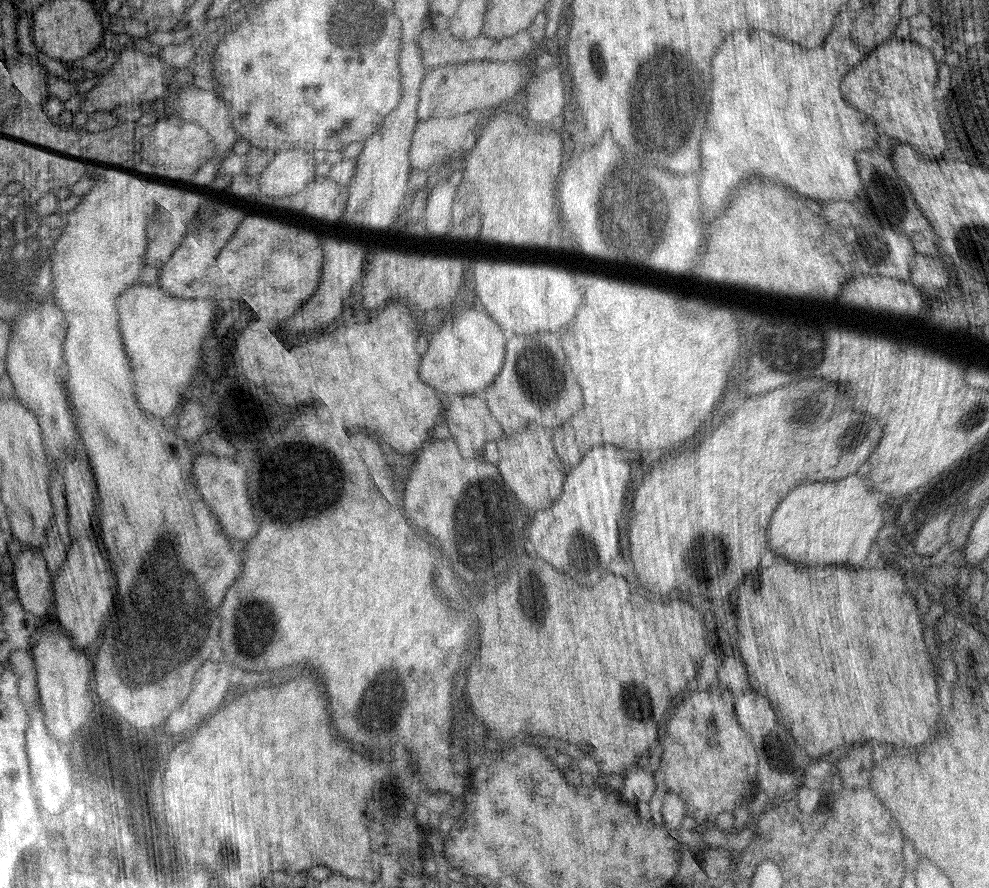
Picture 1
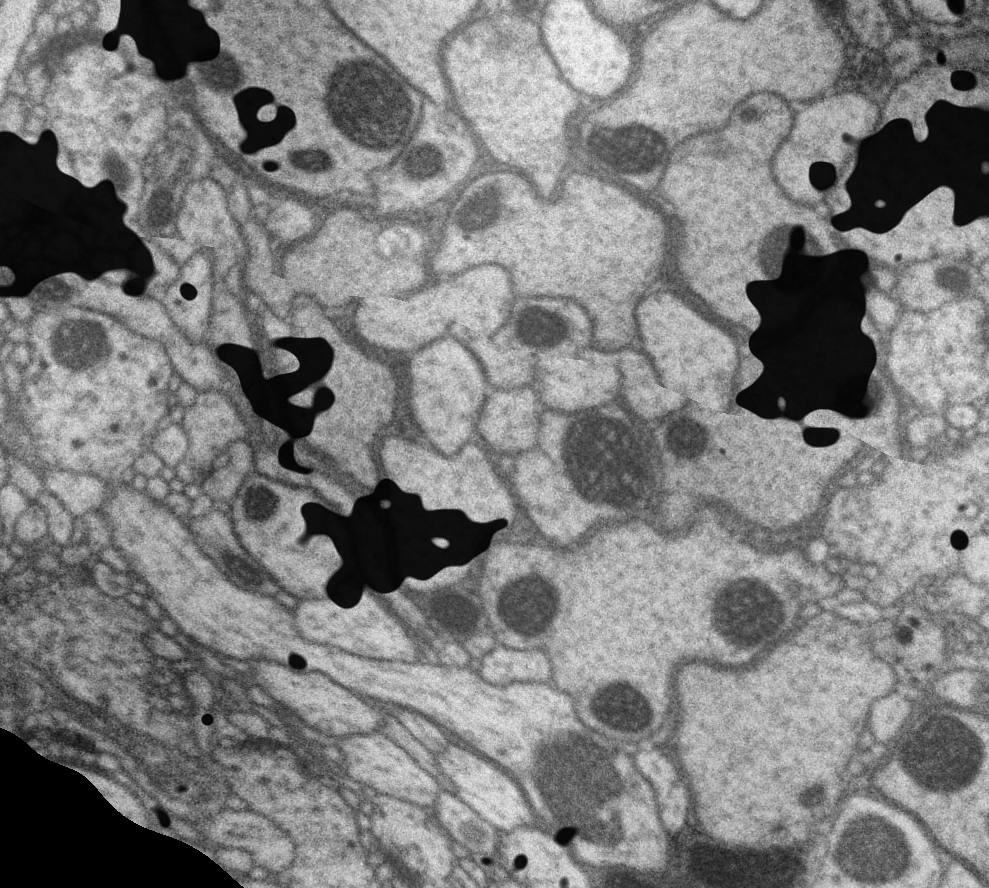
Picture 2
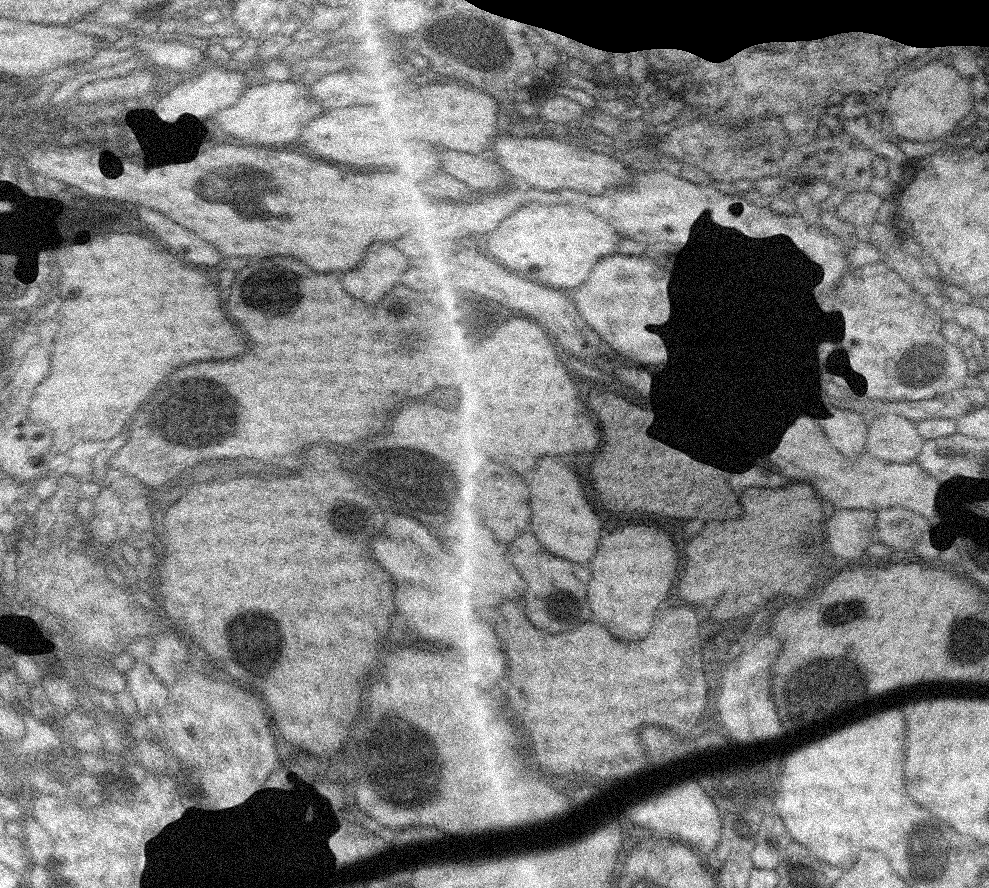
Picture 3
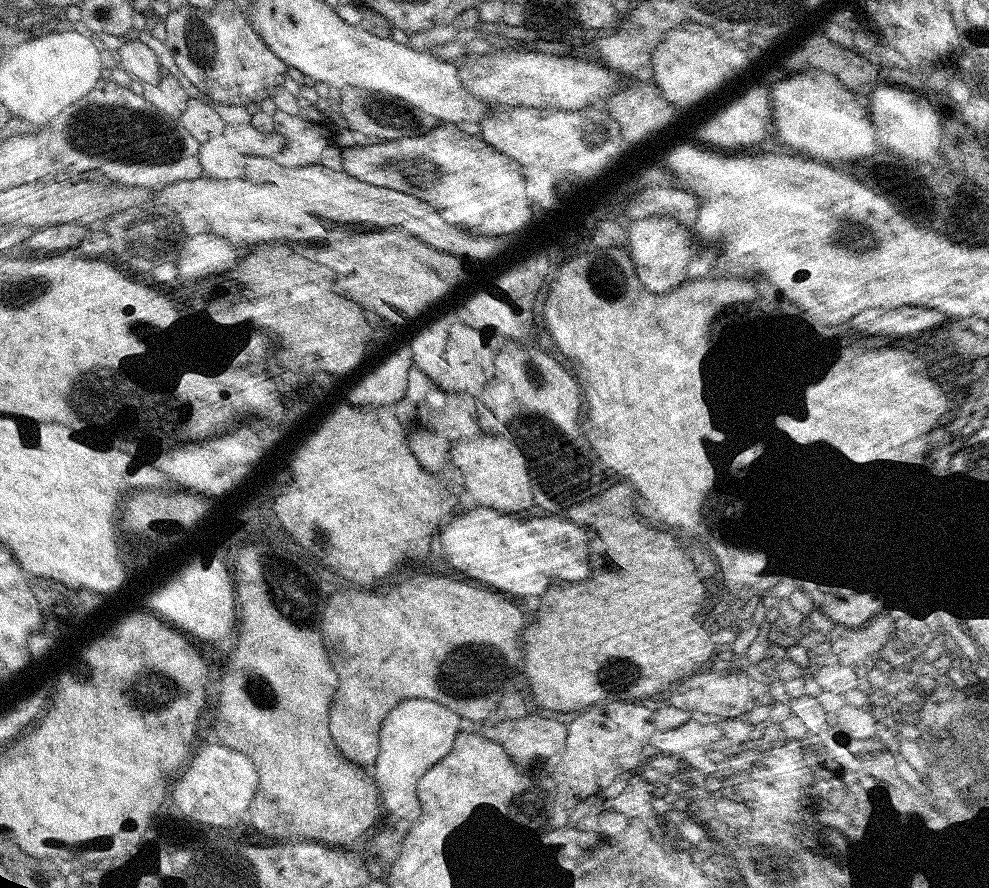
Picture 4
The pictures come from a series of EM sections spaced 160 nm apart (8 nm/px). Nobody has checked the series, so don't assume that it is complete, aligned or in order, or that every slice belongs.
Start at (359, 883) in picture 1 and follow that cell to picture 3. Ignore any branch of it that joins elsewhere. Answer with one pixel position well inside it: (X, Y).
(31, 372)

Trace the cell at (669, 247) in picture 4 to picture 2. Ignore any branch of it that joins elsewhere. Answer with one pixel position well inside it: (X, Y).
(505, 663)

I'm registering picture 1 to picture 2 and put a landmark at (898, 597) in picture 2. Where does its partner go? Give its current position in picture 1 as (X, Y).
(448, 861)

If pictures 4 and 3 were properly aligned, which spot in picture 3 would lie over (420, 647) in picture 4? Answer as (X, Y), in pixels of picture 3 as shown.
(462, 770)

